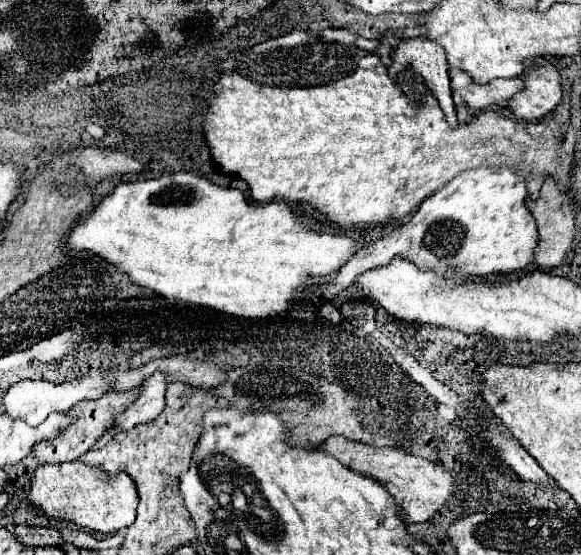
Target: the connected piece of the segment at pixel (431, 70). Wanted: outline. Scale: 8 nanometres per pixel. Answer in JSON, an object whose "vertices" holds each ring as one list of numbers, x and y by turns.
{"vertices":[[404,38,394,50,394,64,390,66,390,76,402,74,406,68,412,68,420,74,426,86,434,92,440,102,440,108,446,114,446,120,454,126,456,120,456,106,452,106,450,96,450,76,446,64,446,50,440,44,434,44,426,38]]}

